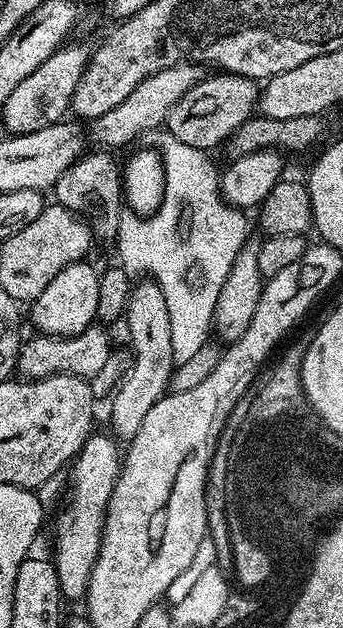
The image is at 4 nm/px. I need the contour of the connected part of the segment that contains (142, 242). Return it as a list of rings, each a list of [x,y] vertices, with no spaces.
[[[169,132],[163,133],[163,138],[156,143],[156,149],[162,156],[162,167],[166,173],[162,207],[156,213],[145,216],[139,216],[133,212],[123,213],[122,217],[118,219],[117,261],[126,269],[126,273],[131,276],[137,276],[137,274],[142,274],[138,276],[149,276],[158,285],[160,292],[164,294],[164,304],[168,304],[168,321],[172,323],[172,356],[175,363],[180,364],[184,360],[189,360],[196,352],[200,352],[200,348],[204,344],[203,339],[198,339],[198,310],[213,311],[216,300],[220,296],[220,288],[224,284],[224,280],[228,280],[232,256],[238,253],[240,242],[237,228],[230,226],[232,208],[227,205],[225,198],[220,193],[220,170],[219,167],[216,168],[210,163],[211,155],[200,148],[192,148],[192,144],[180,144],[180,140],[176,140]]]

